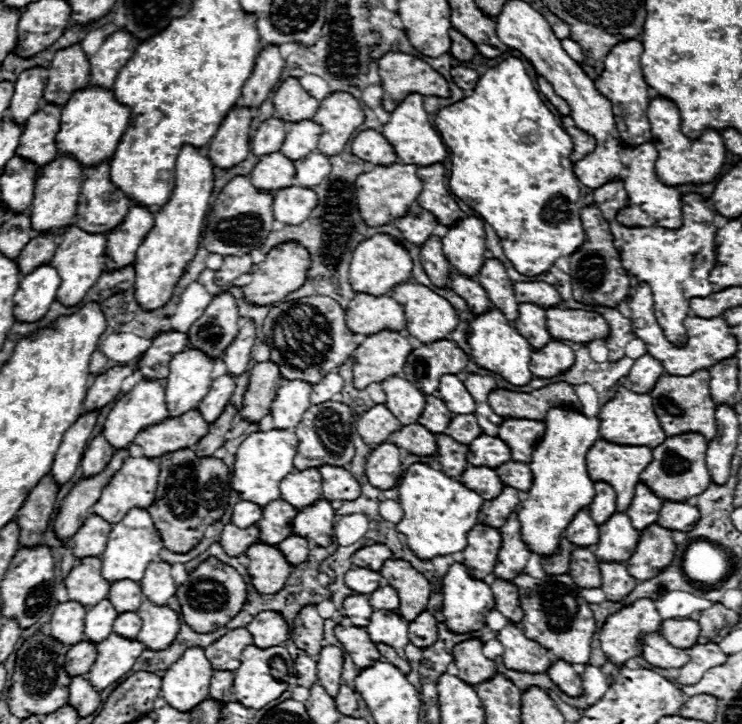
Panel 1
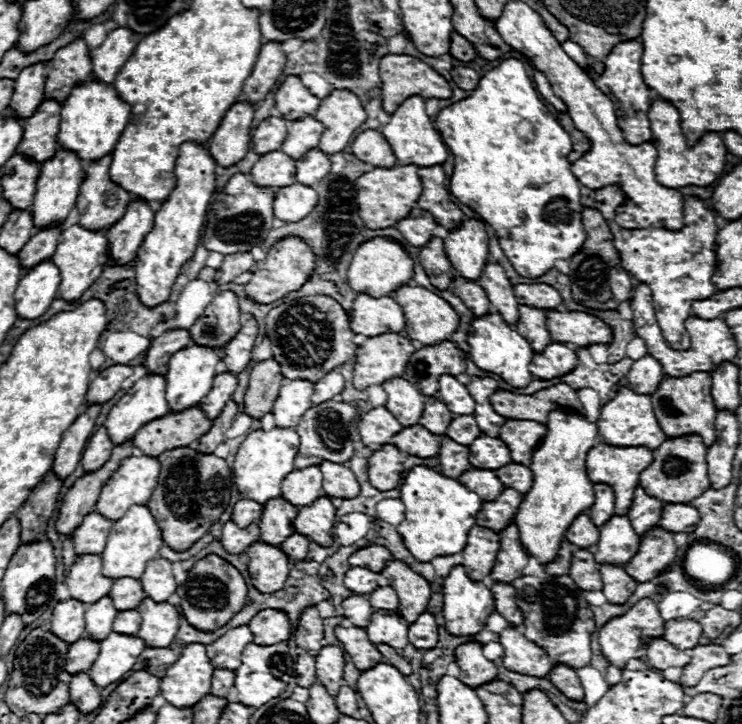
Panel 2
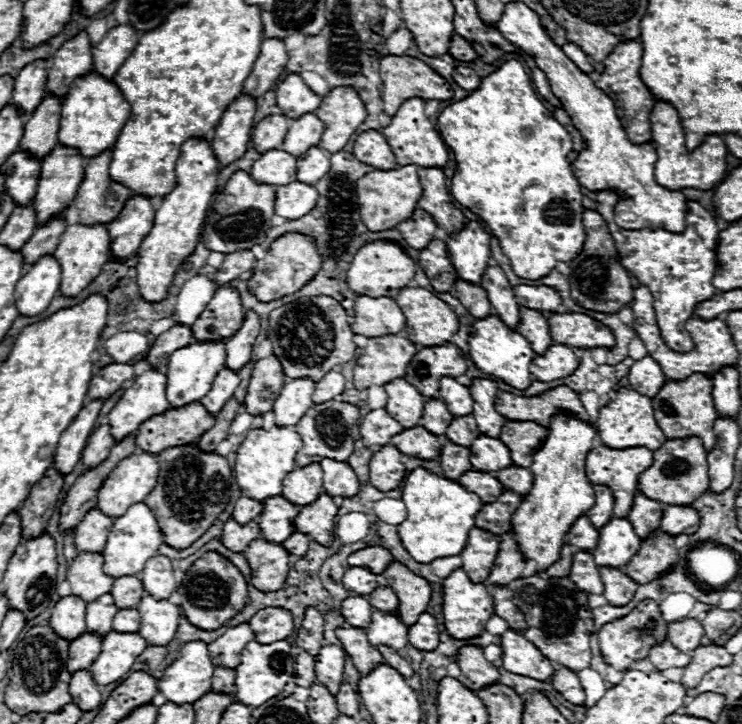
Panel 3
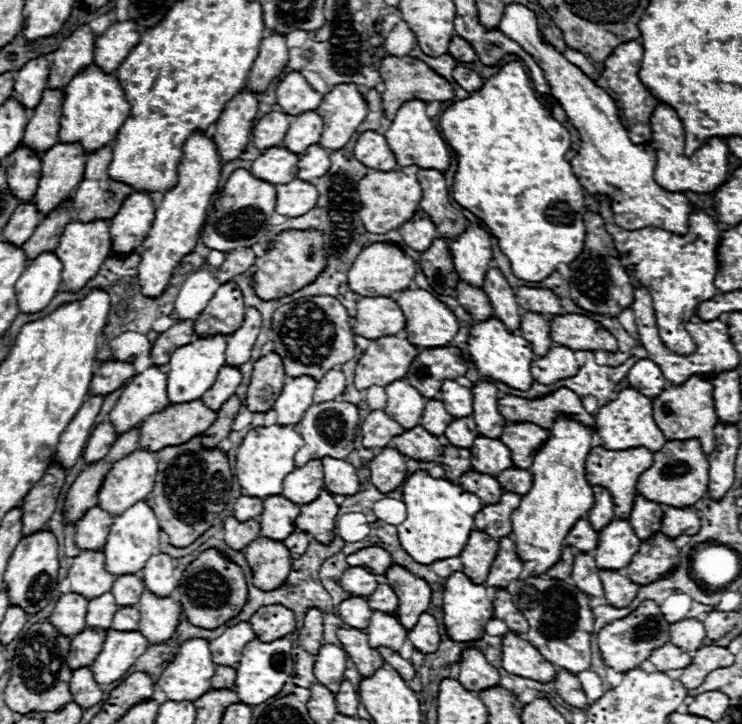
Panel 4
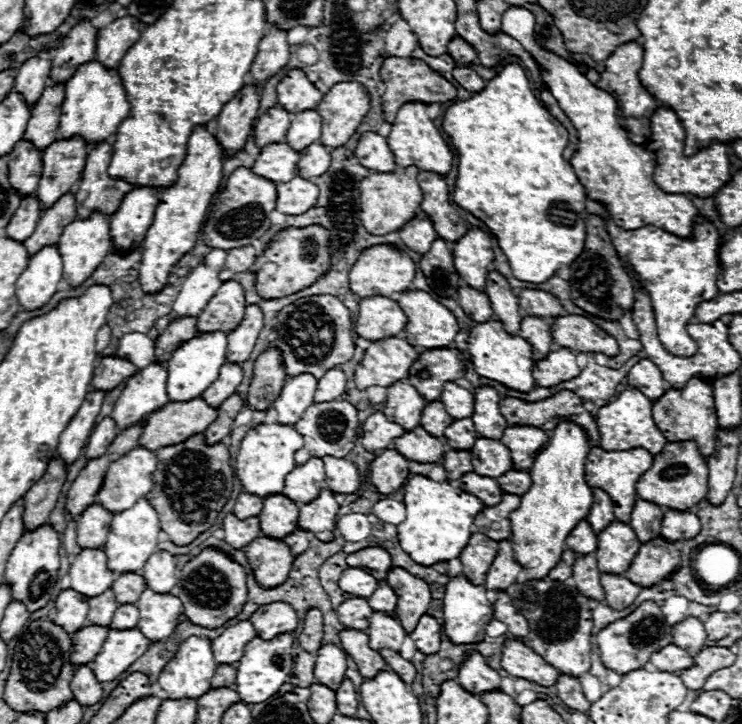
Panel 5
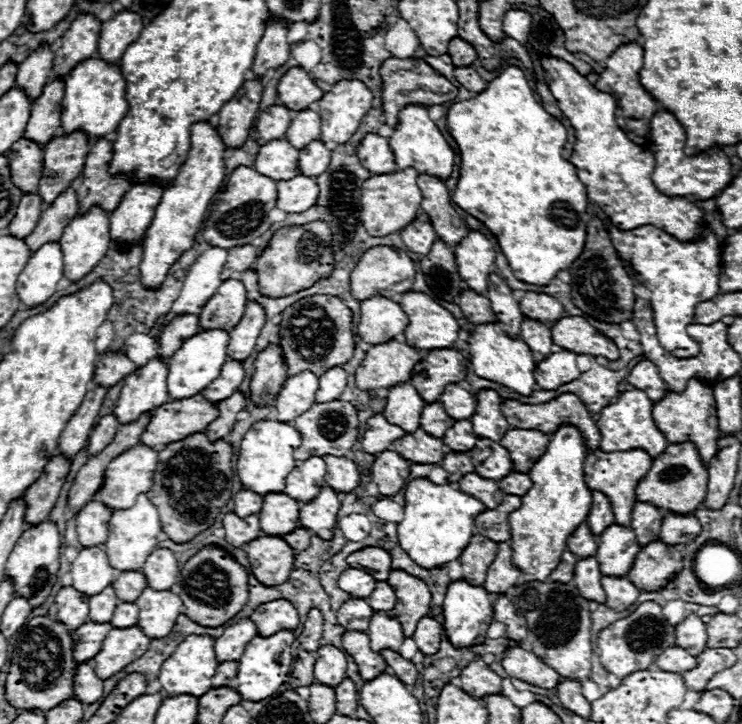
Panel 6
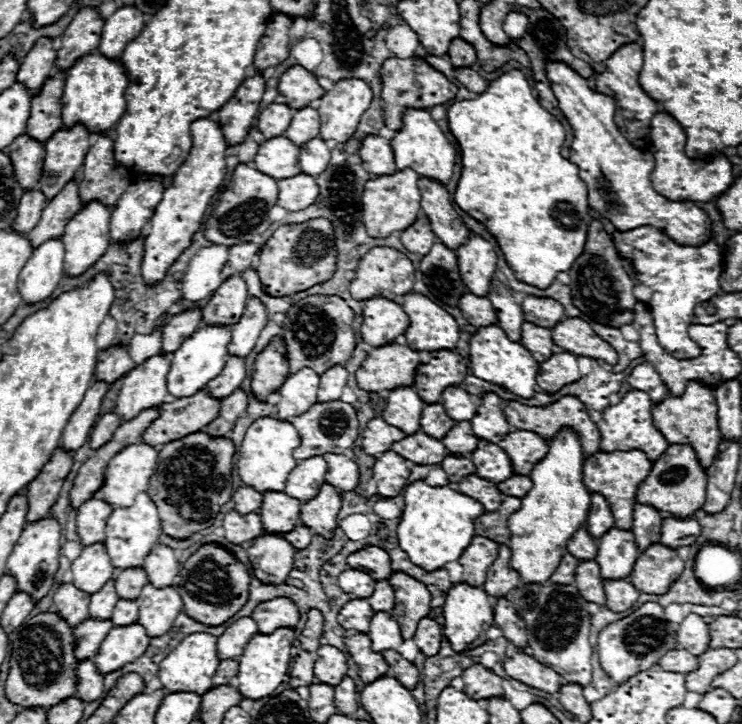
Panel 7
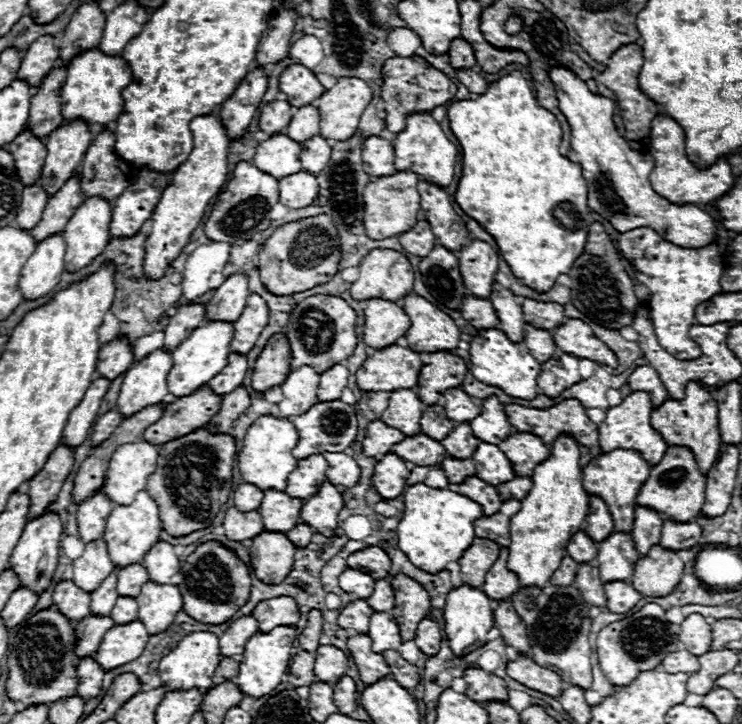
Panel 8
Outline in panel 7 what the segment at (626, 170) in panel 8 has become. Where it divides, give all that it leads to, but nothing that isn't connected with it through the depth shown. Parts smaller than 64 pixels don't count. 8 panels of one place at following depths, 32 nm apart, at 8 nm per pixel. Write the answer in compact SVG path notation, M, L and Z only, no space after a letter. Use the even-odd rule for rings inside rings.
M546 60L544 66L548 70L546 76L558 100L558 108L574 130L568 160L574 160L574 164L582 168L582 180L586 180L588 188L588 204L622 232L638 226L654 226L678 244L702 244L710 234L710 220L706 212L692 202L672 202L652 188L650 174L654 170L654 156L632 146L618 130L614 122L614 98L592 90L588 80L578 76L568 64Z

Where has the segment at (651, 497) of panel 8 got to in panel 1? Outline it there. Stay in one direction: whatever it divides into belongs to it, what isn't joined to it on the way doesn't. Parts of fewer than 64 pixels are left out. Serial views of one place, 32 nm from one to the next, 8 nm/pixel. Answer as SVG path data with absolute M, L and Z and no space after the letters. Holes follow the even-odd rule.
M684 432L678 436L666 438L658 448L652 450L654 460L650 462L650 468L642 472L642 482L650 486L654 494L666 500L684 502L692 496L702 494L710 484L710 472L706 468L706 448L708 448L708 442L698 432Z

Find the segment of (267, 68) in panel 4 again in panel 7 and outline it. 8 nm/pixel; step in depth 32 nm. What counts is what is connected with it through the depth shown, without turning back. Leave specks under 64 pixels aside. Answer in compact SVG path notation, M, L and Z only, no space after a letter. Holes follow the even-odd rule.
M276 14L270 18L270 24L258 44L258 56L254 58L254 68L264 72L268 66L278 66L290 56L290 32L292 20L284 14Z

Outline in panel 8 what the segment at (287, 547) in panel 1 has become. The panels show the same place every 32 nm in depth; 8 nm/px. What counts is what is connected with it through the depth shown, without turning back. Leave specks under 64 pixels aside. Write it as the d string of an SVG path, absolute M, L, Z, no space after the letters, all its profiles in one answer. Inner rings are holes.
M298 524L290 530L290 534L286 534L286 538L296 546L296 548L304 548L306 544L310 544L310 538L312 538L314 530L306 524Z

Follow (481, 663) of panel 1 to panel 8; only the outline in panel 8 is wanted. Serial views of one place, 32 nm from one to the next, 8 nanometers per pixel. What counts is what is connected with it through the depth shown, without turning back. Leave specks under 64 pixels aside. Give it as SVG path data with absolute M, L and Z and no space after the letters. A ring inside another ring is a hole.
M468 668L464 672L464 682L468 684L466 694L478 702L490 702L490 700L508 700L504 680L484 672L482 668Z

